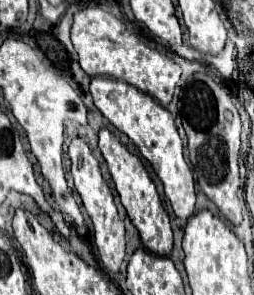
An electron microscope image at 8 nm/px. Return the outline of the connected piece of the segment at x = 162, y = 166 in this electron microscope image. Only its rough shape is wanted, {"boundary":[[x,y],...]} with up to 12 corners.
{"boundary":[[93,77],[95,107],[153,165],[175,215],[196,210],[193,169],[169,111]]}

